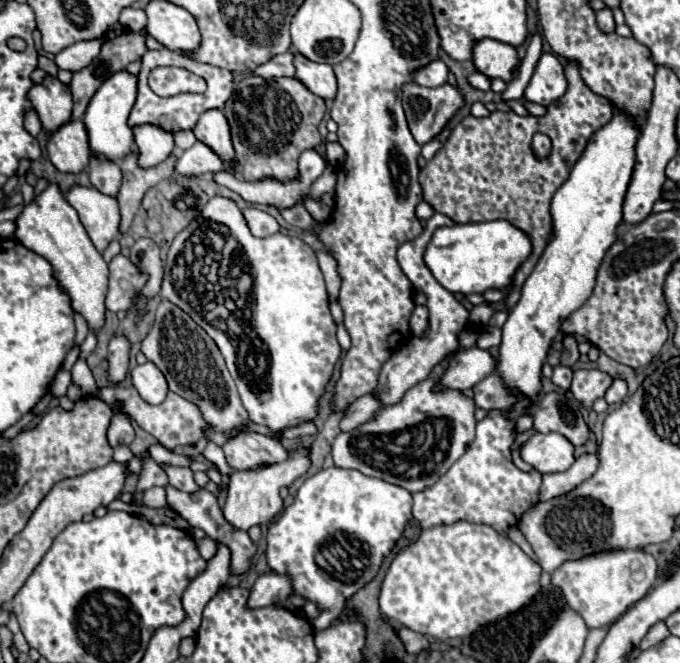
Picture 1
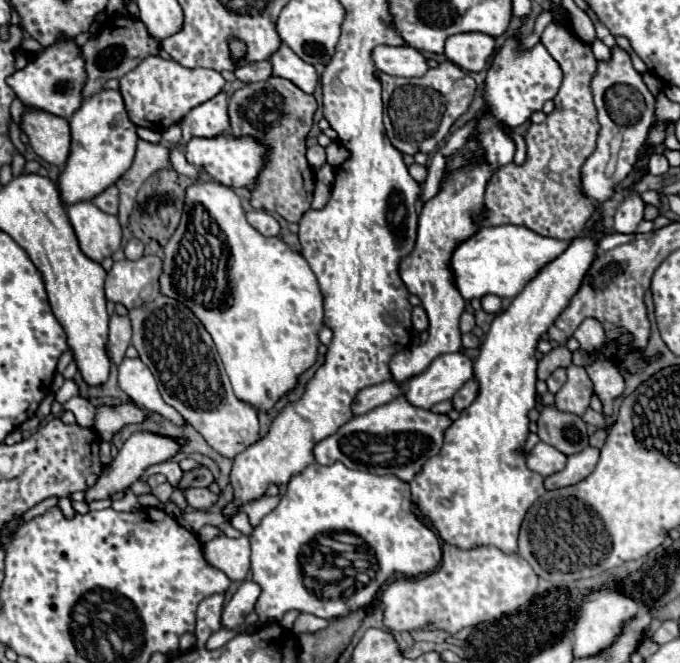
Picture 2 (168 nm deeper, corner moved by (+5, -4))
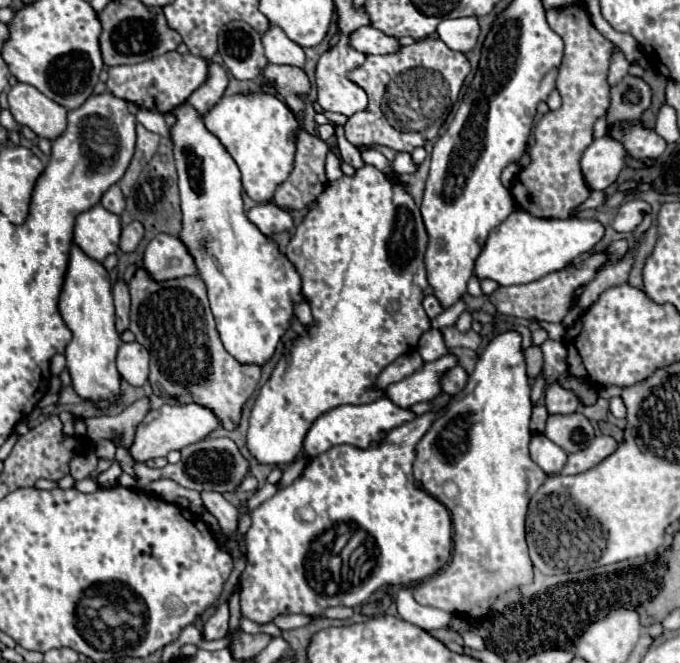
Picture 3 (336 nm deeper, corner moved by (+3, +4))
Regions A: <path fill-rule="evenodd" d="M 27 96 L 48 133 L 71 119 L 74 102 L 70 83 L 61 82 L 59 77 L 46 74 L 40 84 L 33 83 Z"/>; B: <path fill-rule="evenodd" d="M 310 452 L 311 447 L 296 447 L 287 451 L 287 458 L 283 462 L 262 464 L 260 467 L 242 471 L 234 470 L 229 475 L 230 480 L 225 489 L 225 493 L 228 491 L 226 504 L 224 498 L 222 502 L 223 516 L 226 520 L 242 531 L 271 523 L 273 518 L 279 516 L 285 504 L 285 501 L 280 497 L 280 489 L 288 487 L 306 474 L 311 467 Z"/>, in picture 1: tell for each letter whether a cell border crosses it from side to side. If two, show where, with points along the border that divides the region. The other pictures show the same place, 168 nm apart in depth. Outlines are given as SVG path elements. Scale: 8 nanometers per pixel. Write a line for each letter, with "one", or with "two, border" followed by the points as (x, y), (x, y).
A: one
B: one

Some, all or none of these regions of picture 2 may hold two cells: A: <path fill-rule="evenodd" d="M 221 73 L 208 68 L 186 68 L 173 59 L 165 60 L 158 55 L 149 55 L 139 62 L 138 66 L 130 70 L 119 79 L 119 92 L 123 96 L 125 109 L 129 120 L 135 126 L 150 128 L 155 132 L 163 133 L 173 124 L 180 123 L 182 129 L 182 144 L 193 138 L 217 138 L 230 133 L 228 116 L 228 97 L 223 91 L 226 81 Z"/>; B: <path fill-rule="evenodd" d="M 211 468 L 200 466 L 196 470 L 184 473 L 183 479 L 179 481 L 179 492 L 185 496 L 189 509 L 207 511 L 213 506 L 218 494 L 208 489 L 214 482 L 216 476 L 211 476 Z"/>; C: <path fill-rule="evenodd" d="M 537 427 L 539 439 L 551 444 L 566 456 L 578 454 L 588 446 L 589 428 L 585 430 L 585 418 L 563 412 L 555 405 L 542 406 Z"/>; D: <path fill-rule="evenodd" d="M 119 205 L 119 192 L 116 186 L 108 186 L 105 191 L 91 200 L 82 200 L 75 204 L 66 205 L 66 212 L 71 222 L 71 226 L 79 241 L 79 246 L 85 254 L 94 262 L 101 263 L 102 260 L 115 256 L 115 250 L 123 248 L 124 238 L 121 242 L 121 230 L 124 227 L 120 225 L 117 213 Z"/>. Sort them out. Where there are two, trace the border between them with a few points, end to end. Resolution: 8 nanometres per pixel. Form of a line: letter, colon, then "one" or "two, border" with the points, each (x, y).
A: two, border (222, 91), (211, 99), (196, 105), (180, 122)
B: two, border (179, 487), (193, 486), (207, 487)
C: one
D: two, border (90, 201), (103, 211), (115, 215)

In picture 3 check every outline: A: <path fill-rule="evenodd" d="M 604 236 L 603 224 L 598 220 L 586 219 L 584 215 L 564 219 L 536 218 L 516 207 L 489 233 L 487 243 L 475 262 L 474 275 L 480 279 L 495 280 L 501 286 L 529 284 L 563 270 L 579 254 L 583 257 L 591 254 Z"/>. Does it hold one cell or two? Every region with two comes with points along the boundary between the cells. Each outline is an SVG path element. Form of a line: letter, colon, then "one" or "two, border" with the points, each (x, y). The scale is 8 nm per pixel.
A: one

